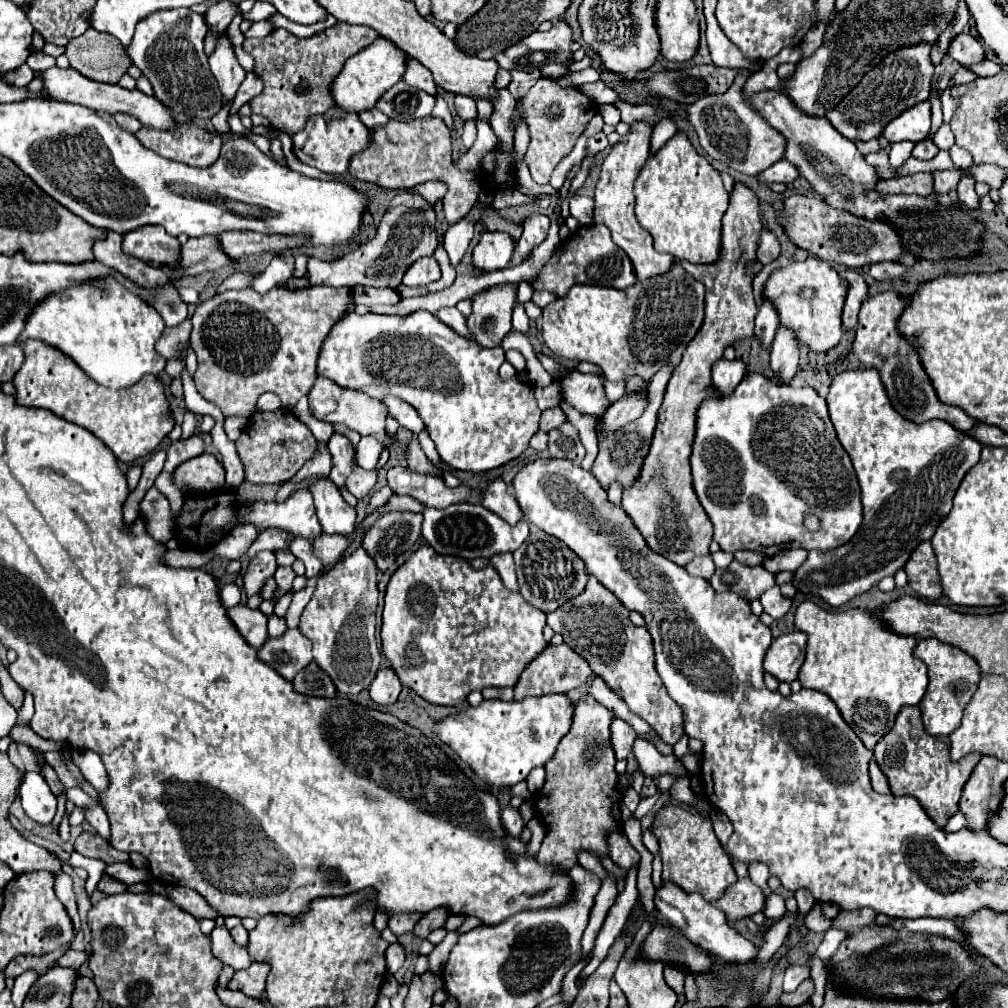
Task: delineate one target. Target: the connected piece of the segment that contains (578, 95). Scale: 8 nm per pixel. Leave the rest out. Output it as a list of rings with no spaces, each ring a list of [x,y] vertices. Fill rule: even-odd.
[[[540,77],[536,81],[536,85],[528,91],[528,95],[516,105],[514,115],[510,119],[512,129],[516,129],[520,121],[524,121],[530,131],[530,145],[524,153],[524,163],[530,169],[530,175],[536,183],[540,185],[548,183],[552,169],[560,163],[562,157],[566,157],[572,151],[576,139],[580,137],[580,133],[586,129],[588,121],[594,115],[596,105],[582,91],[574,87],[560,87],[554,79],[548,77]]]

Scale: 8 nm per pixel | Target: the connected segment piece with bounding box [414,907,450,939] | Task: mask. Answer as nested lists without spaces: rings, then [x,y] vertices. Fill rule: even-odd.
[[[438,907],[438,909],[432,909],[432,911],[424,913],[422,919],[420,919],[420,921],[416,923],[416,927],[414,927],[414,935],[426,939],[430,931],[434,931],[434,929],[438,929],[438,927],[444,927],[448,915],[450,915],[450,911],[448,911],[446,907]]]

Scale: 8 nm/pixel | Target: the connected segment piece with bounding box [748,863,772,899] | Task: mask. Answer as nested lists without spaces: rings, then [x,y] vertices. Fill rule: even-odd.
[[[752,863],[750,867],[748,867],[748,871],[750,871],[750,879],[752,879],[752,883],[756,883],[760,889],[762,889],[762,893],[764,893],[764,897],[768,899],[770,897],[770,887],[766,885],[766,881],[768,881],[768,877],[770,877],[770,873],[768,873],[768,867],[764,865],[764,863]]]

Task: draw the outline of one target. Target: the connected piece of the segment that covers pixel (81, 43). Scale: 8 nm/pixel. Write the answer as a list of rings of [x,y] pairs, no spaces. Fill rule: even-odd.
[[[92,27],[80,37],[68,41],[64,55],[68,57],[72,69],[100,83],[118,83],[132,65],[128,53],[116,37]]]

